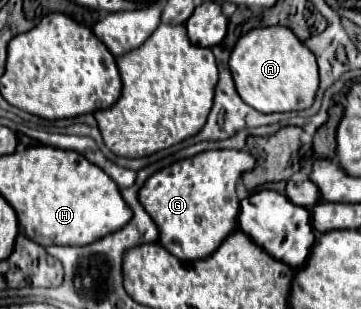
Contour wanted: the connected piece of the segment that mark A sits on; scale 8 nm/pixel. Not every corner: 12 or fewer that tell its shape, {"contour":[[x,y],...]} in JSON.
{"contour":[[284,26],[232,50],[240,98],[262,114],[310,108],[314,54]]}

